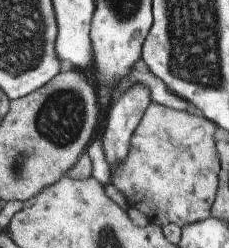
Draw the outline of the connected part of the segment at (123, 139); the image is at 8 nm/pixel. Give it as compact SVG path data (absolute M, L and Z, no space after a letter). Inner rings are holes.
M147 86L128 87L117 101L111 103L107 113L107 127L103 129L104 152L110 169L127 155L132 131L137 127L145 110L152 102Z

